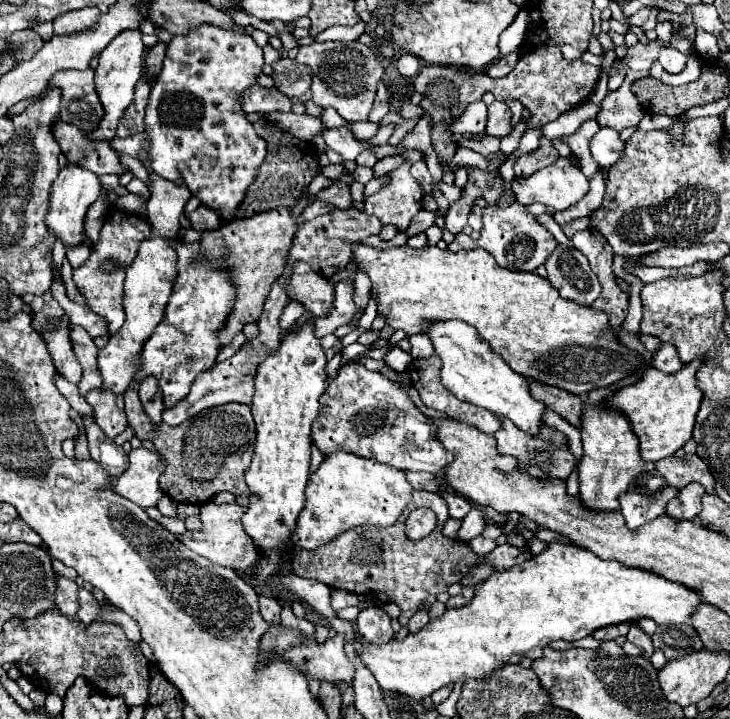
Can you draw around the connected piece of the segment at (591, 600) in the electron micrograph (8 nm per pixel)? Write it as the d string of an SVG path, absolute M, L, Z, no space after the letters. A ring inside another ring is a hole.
M551 542L547 544L547 548L539 554L539 556L533 556L531 560L523 562L523 564L517 564L505 572L493 572L491 578L487 582L481 584L481 588L477 590L475 598L467 604L467 606L461 606L461 608L453 608L453 610L447 610L439 620L431 620L425 628L421 628L417 634L407 634L405 640L391 640L389 644L381 644L381 646L375 646L375 644L367 644L367 642L357 642L357 652L361 656L361 660L365 662L365 666L371 670L371 674L377 678L379 686L387 692L399 692L399 694L405 694L405 696L411 696L413 700L425 700L427 696L431 696L431 692L447 686L449 682L457 682L459 678L487 678L495 668L501 668L505 664L517 664L521 662L521 658L541 658L543 656L543 648L551 642L551 640L579 640L579 638L585 638L589 636L591 632L595 632L597 628L603 628L603 626L609 626L609 624L619 624L619 622L631 622L631 620L637 620L637 618L651 618L655 620L657 624L685 624L689 622L689 616L691 612L695 610L695 606L701 602L701 598L685 588L683 584L679 582L671 582L671 580L665 580L653 572L647 572L647 570L639 570L639 568L627 568L625 564L619 564L615 560L601 560L599 556L595 556L593 552L585 550L585 548L579 548L579 546L573 546L573 544L559 544L559 542Z

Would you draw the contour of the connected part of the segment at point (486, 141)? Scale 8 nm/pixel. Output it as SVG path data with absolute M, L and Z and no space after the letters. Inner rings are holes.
M485 135L479 141L461 138L458 143L461 147L469 148L483 156L500 151L500 138L495 136Z

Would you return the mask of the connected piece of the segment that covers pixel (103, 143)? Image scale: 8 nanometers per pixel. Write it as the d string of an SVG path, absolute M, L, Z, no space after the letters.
M61 120L55 122L53 134L69 162L77 162L77 166L85 166L85 170L91 170L95 174L121 176L127 172L117 160L119 154L111 150L107 140L93 140L85 132L77 130L77 126L69 126Z

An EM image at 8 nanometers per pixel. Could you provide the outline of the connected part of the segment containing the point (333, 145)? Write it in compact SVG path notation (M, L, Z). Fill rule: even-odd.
M331 128L331 130L325 130L325 136L323 140L327 142L327 146L331 150L335 150L343 160L351 160L355 162L355 158L365 152L365 150L371 150L371 144L363 144L359 140L355 140L355 136L347 130L347 128Z

